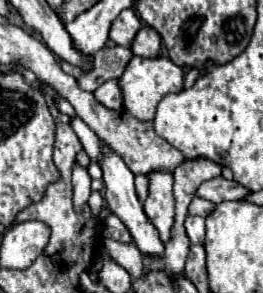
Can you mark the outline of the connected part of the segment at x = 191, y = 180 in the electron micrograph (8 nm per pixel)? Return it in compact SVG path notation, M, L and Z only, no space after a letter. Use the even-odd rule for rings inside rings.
M188 160L178 166L174 172L174 186L200 186L206 180L212 180L222 174L222 166L212 160Z

